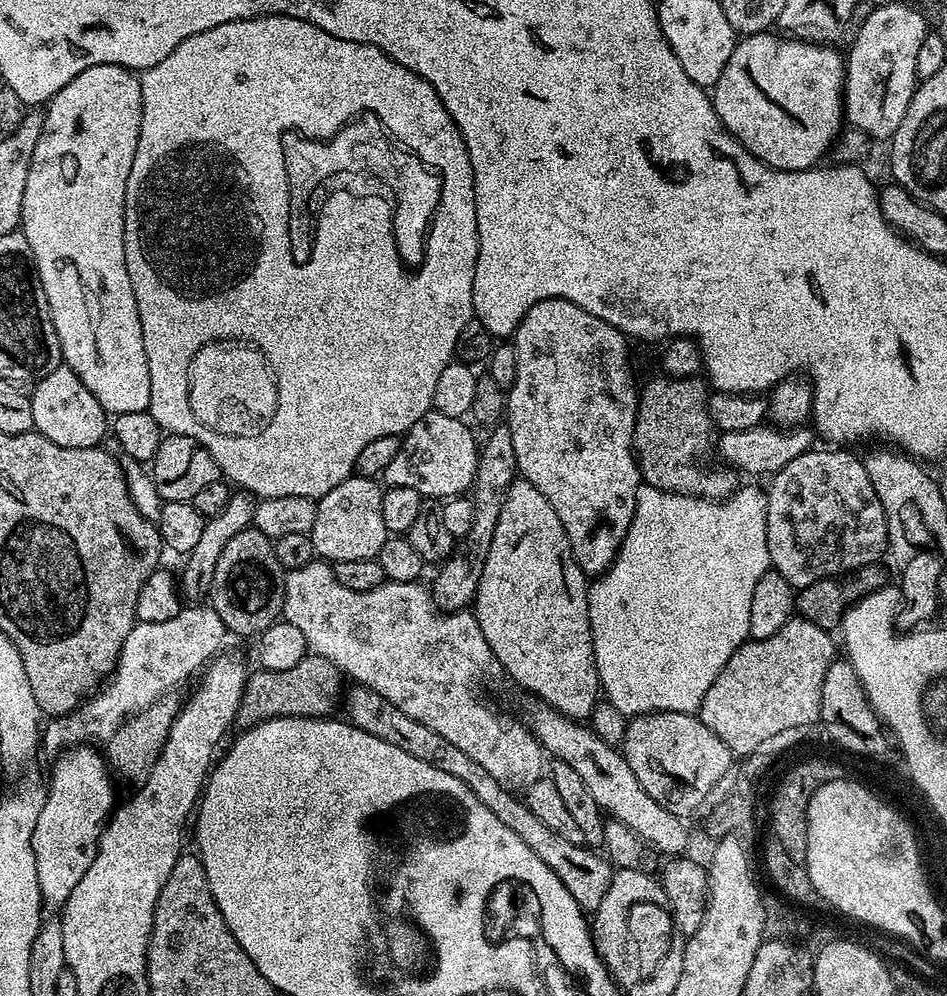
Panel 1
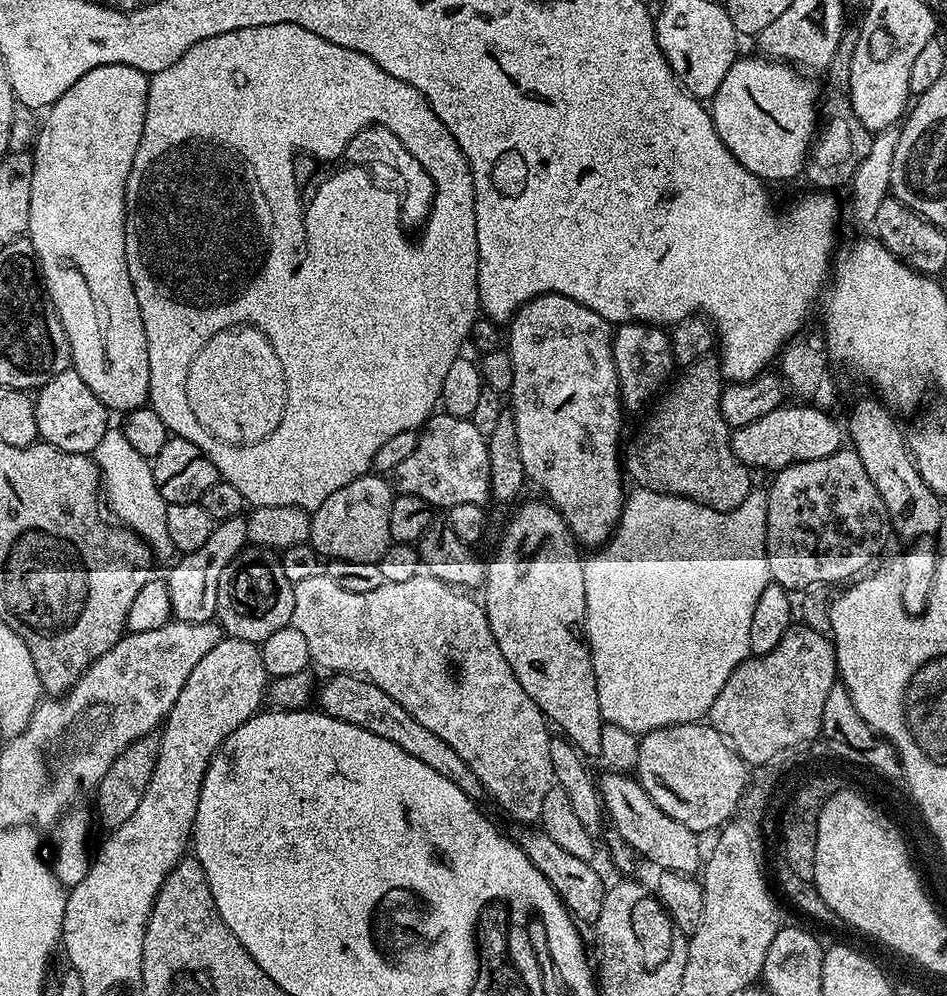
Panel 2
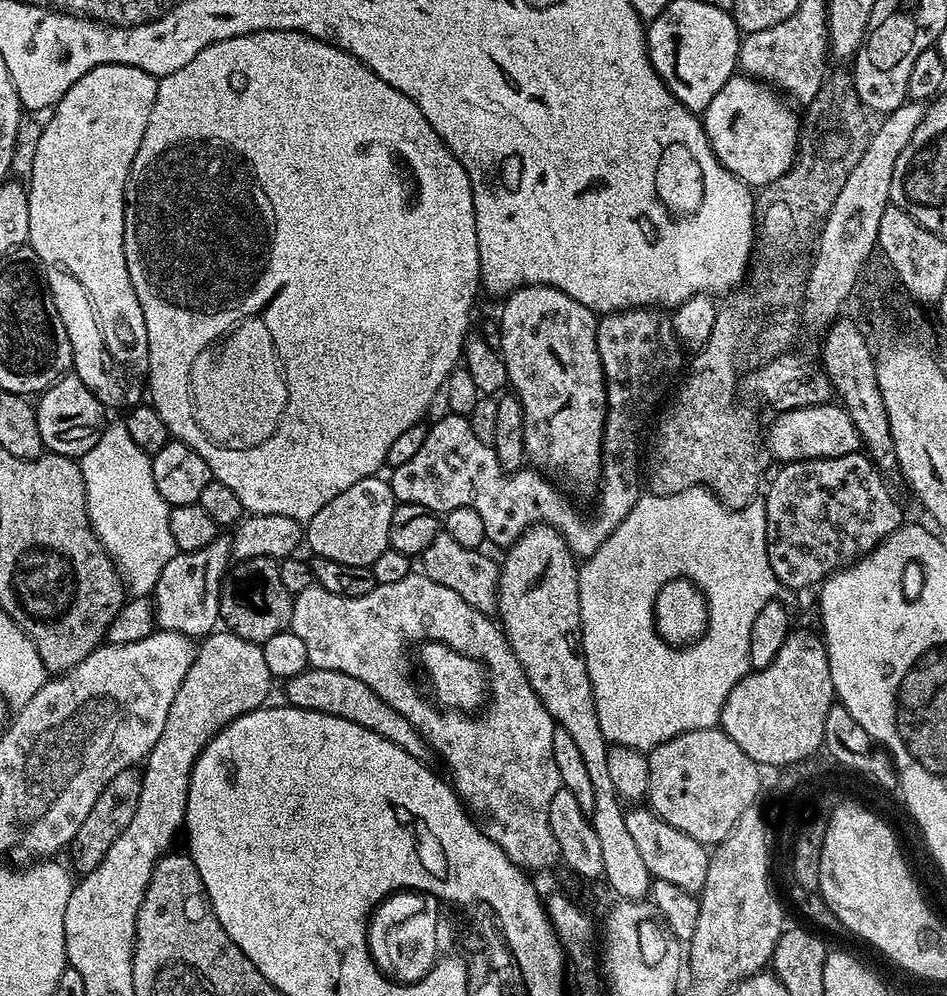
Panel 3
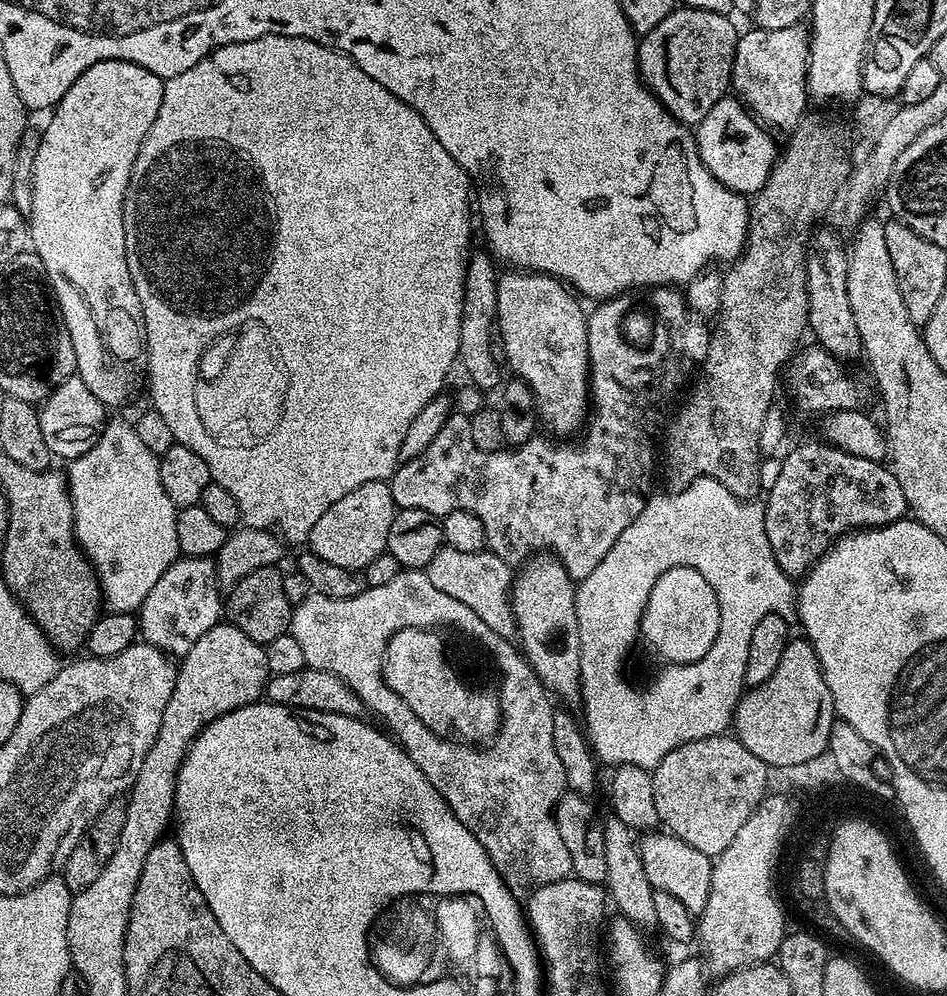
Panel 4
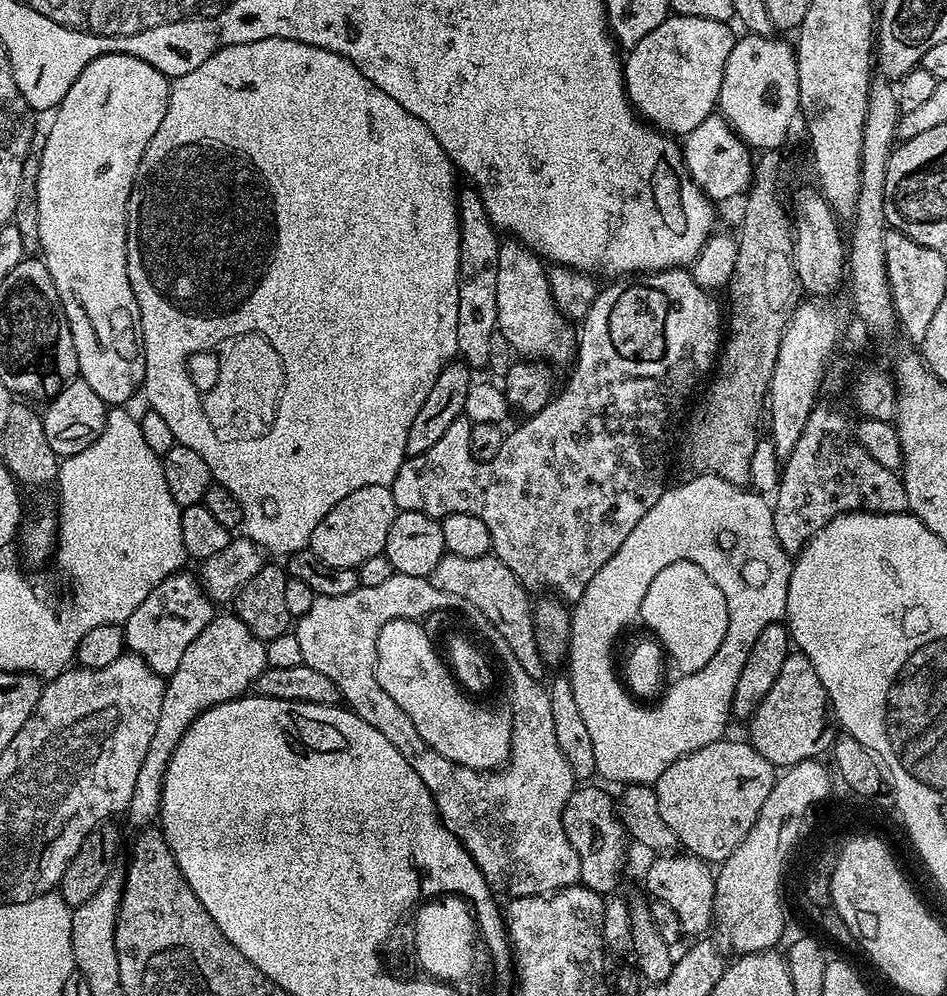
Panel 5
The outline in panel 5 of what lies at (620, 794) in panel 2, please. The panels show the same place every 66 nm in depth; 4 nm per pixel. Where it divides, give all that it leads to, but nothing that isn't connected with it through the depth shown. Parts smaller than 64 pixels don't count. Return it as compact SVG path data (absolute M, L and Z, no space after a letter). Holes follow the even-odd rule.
M660 854L648 868L644 876L644 884L648 887L647 895L652 900L666 902L678 914L678 922L682 926L684 936L700 938L705 935L708 927L713 927L716 911L714 910L714 890L716 877L714 868L707 860L699 860L691 854Z

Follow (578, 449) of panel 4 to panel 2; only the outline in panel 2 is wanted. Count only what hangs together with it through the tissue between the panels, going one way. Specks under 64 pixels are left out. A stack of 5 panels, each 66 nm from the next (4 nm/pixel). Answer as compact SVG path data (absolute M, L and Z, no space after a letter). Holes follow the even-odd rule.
M639 322L622 324L615 329L612 357L620 383L620 402L626 406L627 411L628 408L632 412L638 411L648 399L651 401L669 383L674 361L668 337L669 333L663 327ZM429 416L419 429L414 450L396 467L394 488L405 496L422 498L436 510L462 506L462 502L487 505L492 491L487 439L478 434L471 418Z

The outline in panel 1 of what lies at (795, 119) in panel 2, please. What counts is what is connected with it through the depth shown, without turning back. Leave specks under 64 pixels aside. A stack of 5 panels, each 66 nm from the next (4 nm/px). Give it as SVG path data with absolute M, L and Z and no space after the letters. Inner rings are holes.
M771 31L755 32L753 36L745 36L737 39L734 50L730 54L730 62L726 62L726 70L722 70L722 78L711 89L712 105L726 130L742 145L754 158L761 160L766 166L776 168L780 172L797 172L807 168L815 168L821 163L824 155L829 155L830 149L837 143L842 132L842 121L844 114L844 78L846 75L846 60L835 47L826 44L809 44L806 40L795 38L785 38L783 35L775 34Z

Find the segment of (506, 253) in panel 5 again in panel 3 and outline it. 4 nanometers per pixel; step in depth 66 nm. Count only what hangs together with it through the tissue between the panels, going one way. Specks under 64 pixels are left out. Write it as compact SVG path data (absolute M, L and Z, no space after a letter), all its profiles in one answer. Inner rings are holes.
M545 284L515 288L503 297L501 304L504 305L500 308L498 351L506 362L511 391L522 402L527 463L573 497L588 496L592 491L595 493L602 484L604 423L608 413L602 358L598 358L596 341L597 313L582 306L582 302L570 298L570 294Z

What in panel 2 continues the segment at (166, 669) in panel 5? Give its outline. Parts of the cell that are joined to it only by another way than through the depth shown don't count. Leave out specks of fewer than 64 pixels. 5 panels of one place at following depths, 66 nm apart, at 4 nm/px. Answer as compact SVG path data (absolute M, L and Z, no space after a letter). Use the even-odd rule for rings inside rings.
M243 515L229 520L221 520L215 525L206 538L206 543L198 546L198 550L183 553L180 561L166 573L168 589L170 590L170 606L172 615L182 622L206 622L212 620L216 614L218 602L218 577L222 570L233 560L239 552L244 551L249 543L248 521Z

